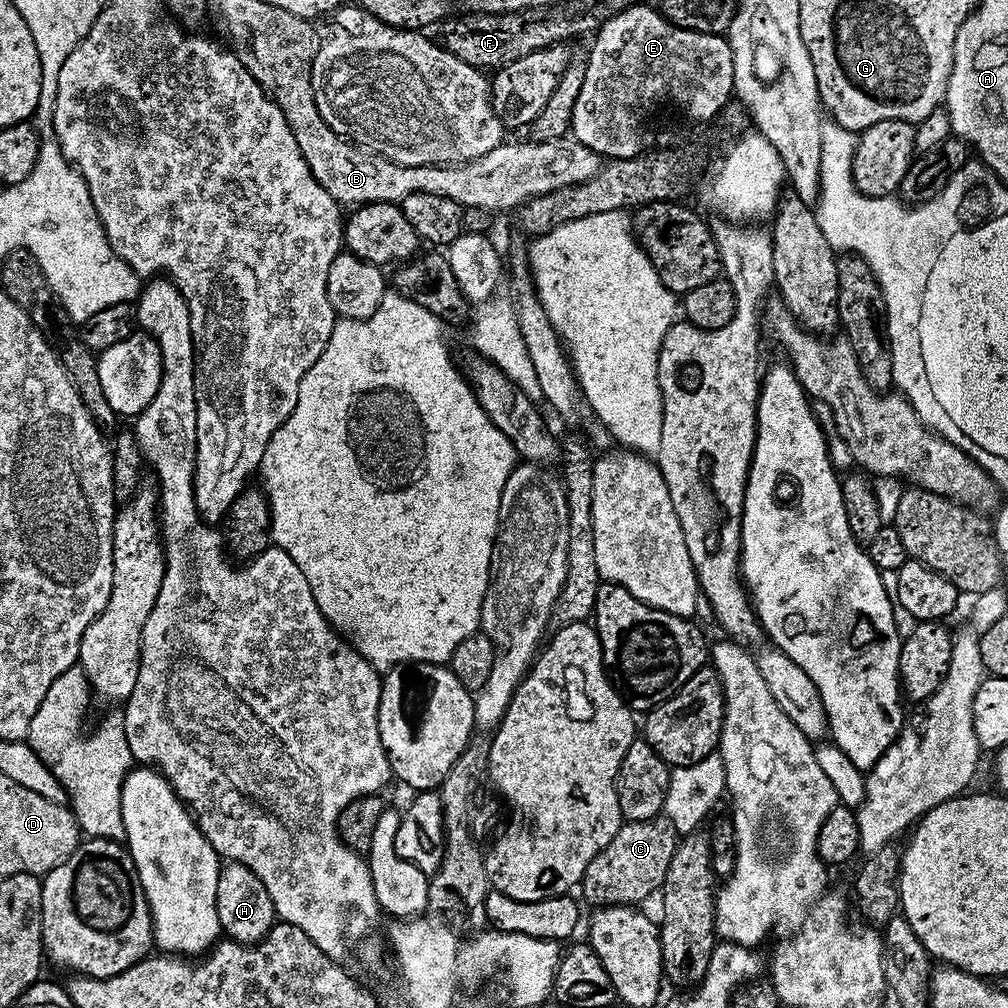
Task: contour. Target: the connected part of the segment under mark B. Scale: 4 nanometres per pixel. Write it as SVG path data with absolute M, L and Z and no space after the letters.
M317 105L315 108L284 108L282 114L294 134L298 138L298 146L314 174L314 178L326 190L326 194L334 197L341 206L359 206L374 202L390 202L391 204L405 200L410 194L442 194L442 198L450 198L462 207L482 206L493 214L500 214L507 208L519 209L526 200L535 196L549 194L559 187L584 183L594 178L602 167L602 158L594 150L582 146L571 135L556 140L537 140L530 144L499 144L490 154L472 160L469 164L423 164L422 166L402 166L385 156L377 156L363 147L349 142L329 121L325 113Z

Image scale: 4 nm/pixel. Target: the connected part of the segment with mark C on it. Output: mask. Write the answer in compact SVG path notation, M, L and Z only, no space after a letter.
M661 814L652 820L630 820L621 823L618 834L592 859L584 870L582 889L592 906L622 904L636 906L652 891L655 893L666 878L670 858L678 843L676 827Z

